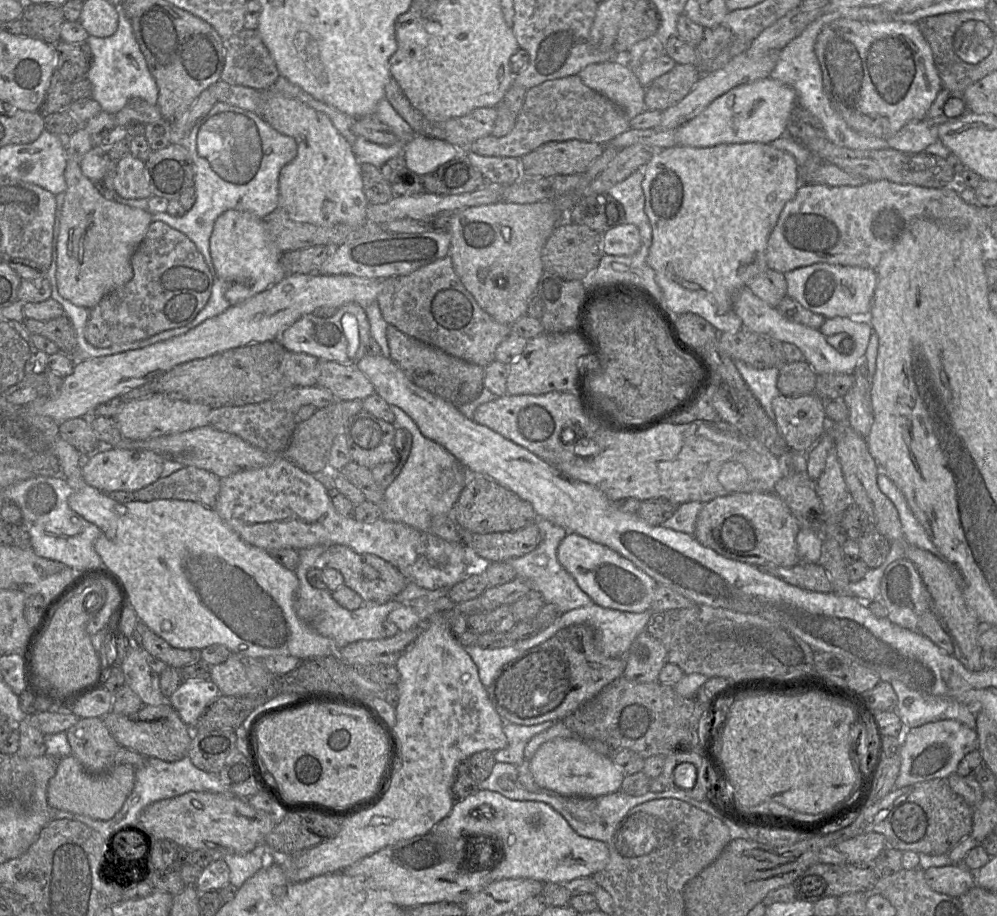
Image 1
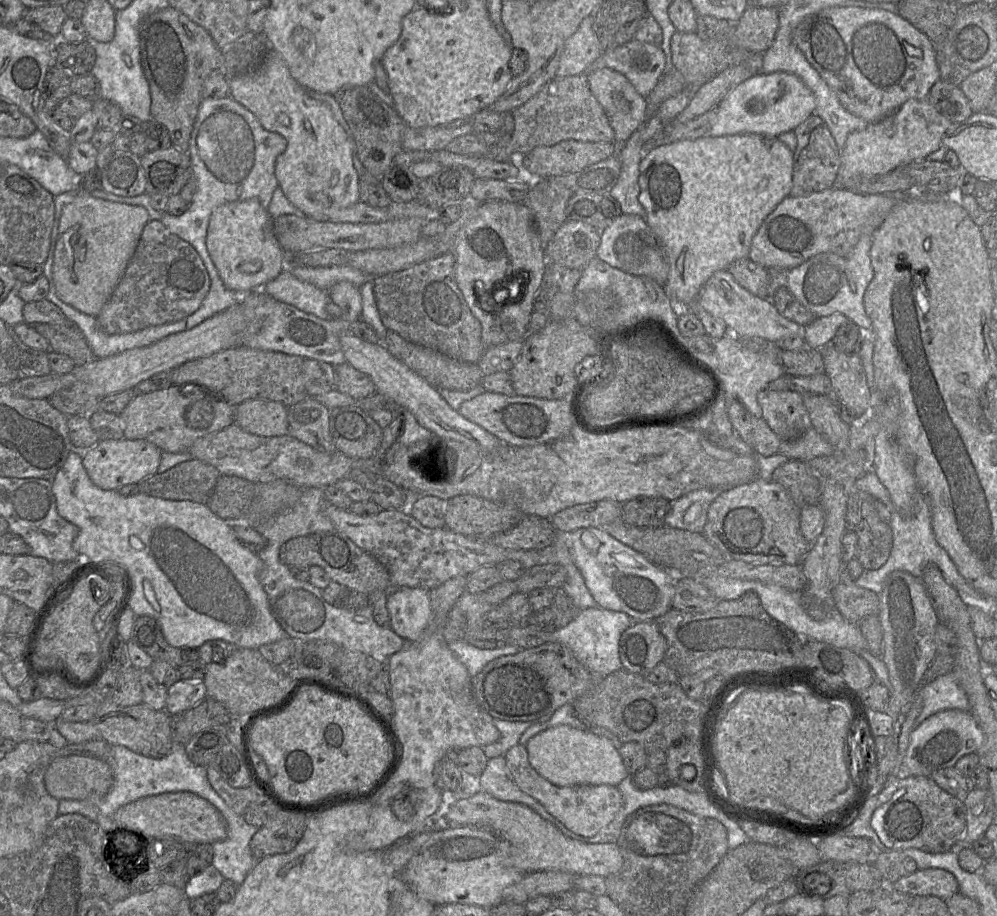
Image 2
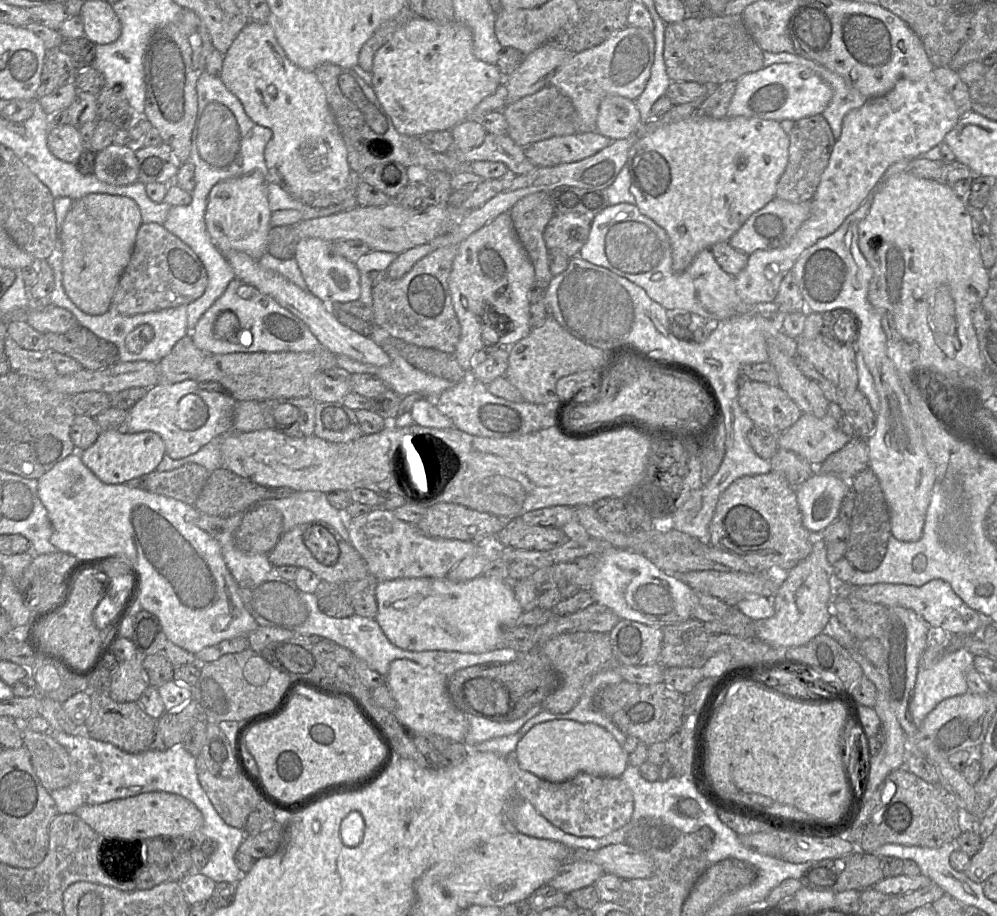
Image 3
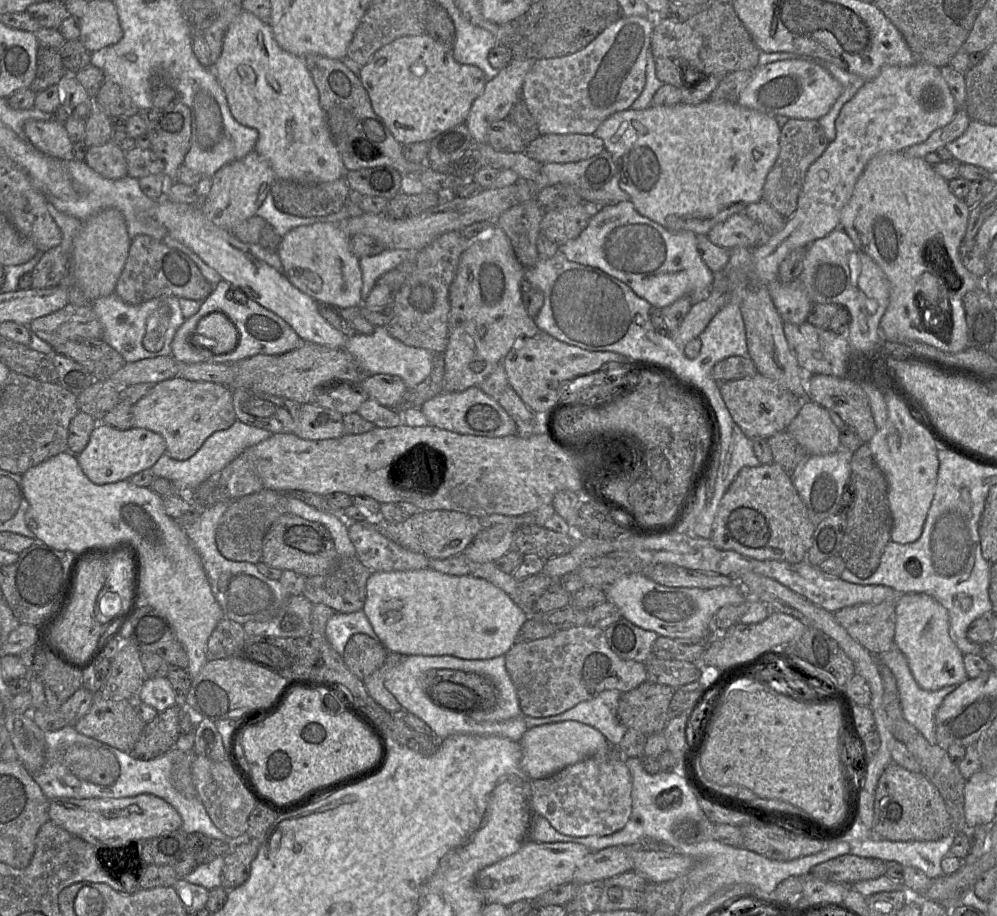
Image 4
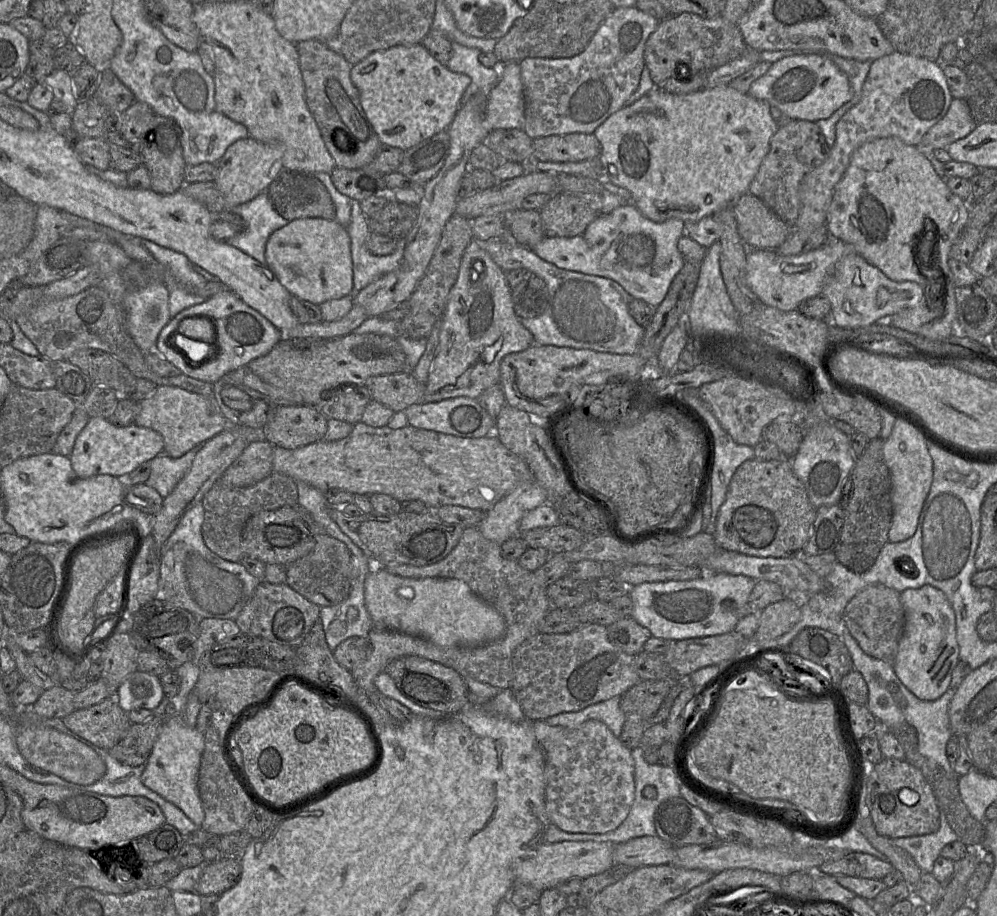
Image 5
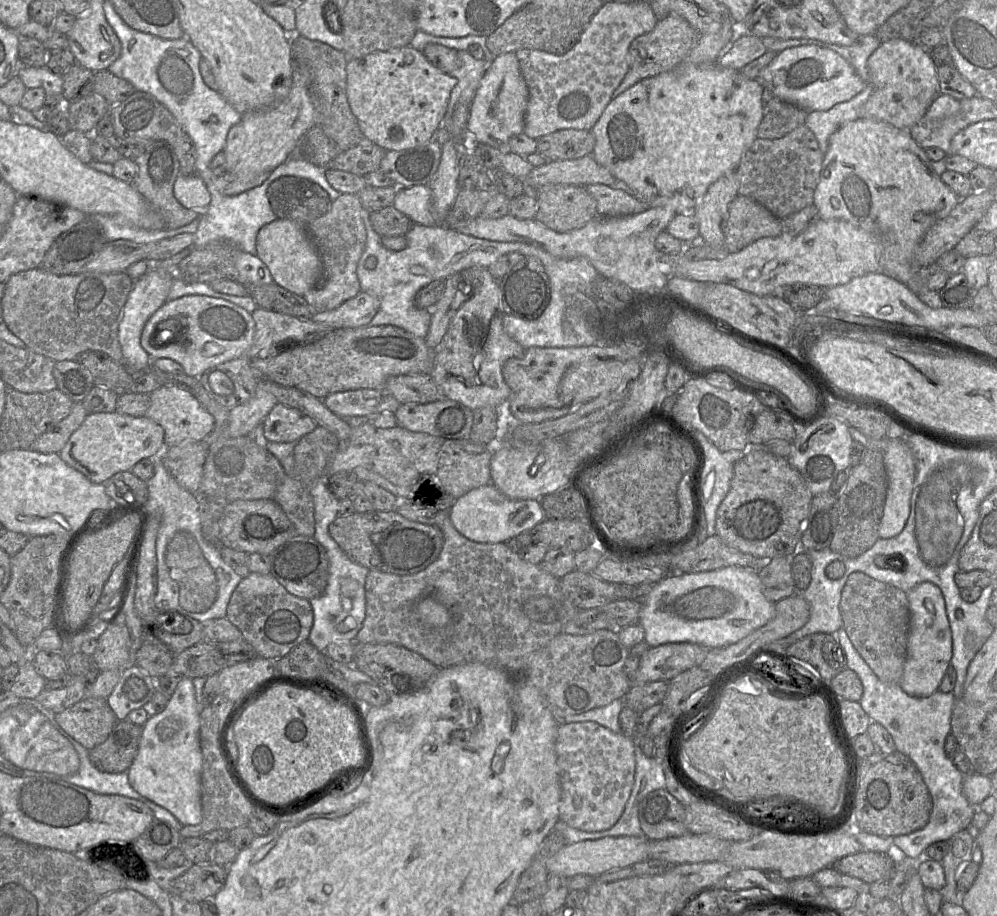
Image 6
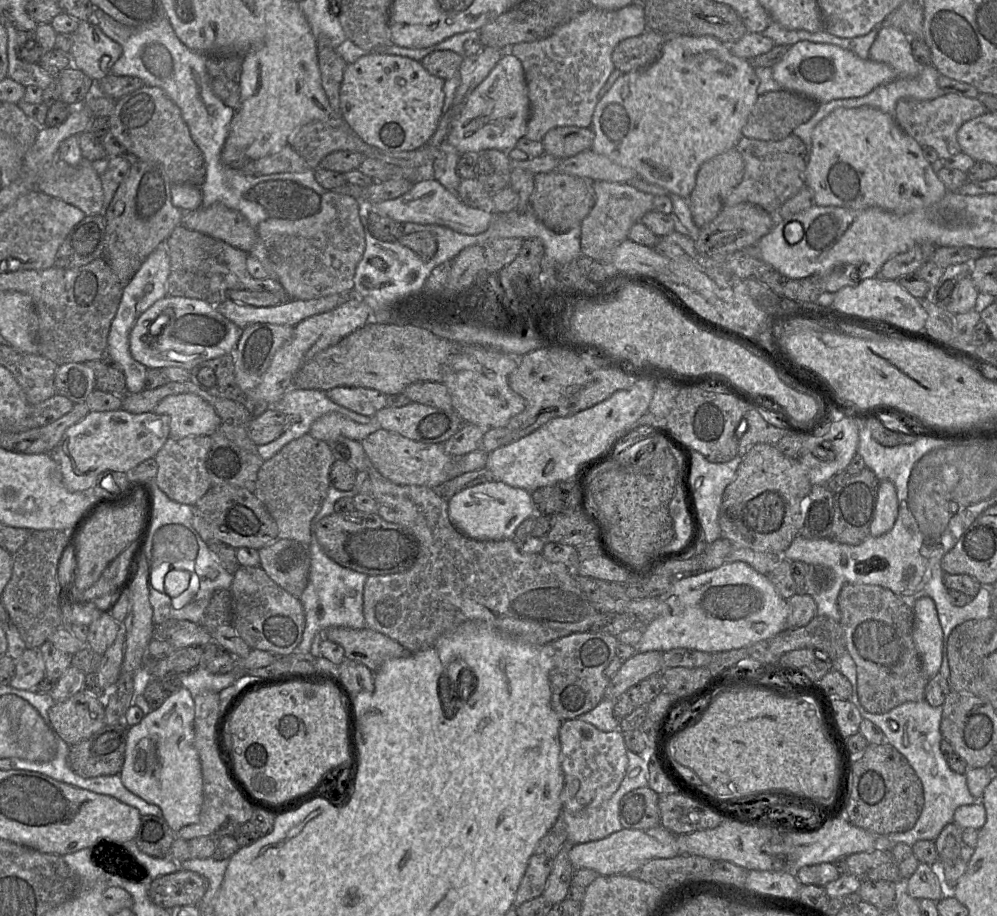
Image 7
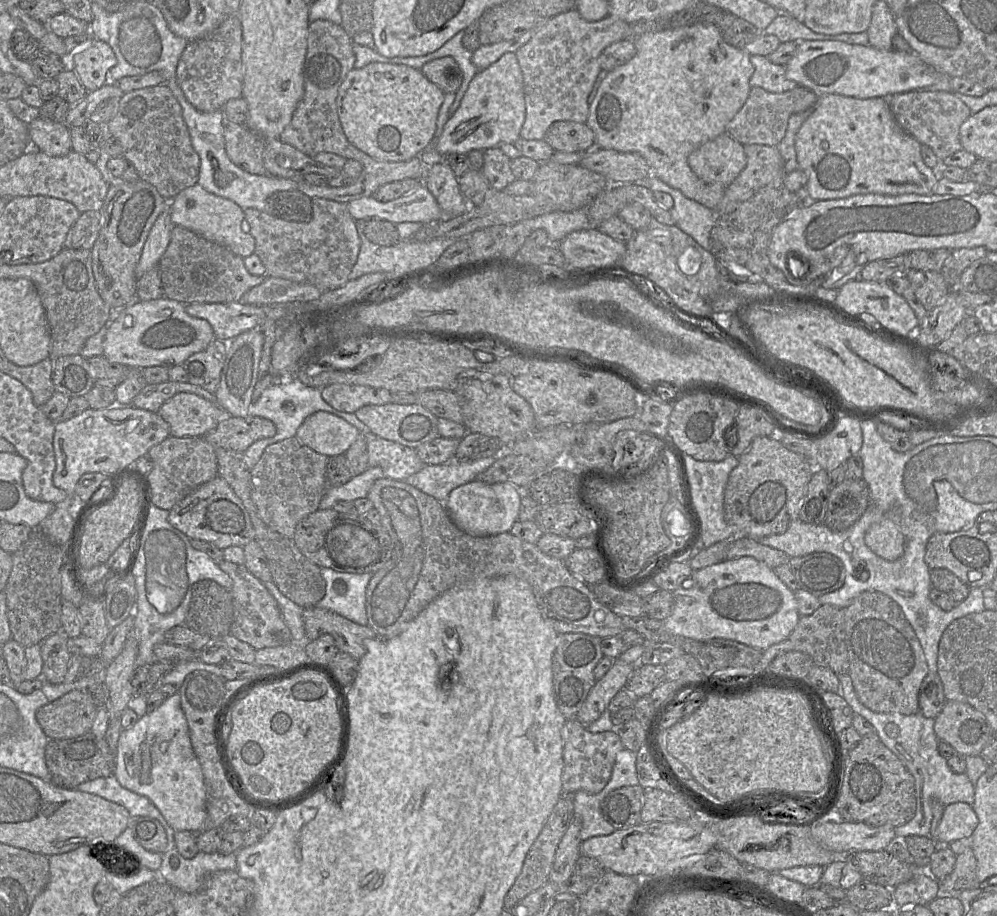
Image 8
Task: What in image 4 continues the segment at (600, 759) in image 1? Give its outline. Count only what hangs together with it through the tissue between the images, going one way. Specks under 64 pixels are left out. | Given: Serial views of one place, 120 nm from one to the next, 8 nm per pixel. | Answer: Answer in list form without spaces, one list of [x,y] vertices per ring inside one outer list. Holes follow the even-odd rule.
[[[564,721],[528,729],[520,740],[522,758],[520,767],[531,779],[552,776],[567,766],[593,756],[611,756],[616,750],[597,729],[576,721]]]

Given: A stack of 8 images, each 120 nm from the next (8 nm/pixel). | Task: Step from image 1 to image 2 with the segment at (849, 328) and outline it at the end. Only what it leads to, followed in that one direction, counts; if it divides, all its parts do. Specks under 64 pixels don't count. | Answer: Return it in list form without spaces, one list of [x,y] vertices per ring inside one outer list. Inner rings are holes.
[[[842,313],[817,317],[812,323],[805,326],[806,346],[813,349],[822,349],[830,345],[839,327],[849,321],[851,320]]]

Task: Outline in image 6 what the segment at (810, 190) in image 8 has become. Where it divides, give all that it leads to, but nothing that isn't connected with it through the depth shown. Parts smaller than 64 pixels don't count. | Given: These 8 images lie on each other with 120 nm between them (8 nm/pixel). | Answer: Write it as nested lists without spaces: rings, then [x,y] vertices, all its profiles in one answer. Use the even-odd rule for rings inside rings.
[[[857,119],[851,121],[840,127],[830,137],[829,147],[823,160],[820,181],[814,193],[814,203],[818,208],[821,218],[843,220],[879,237],[884,248],[884,252],[881,257],[881,268],[879,271],[904,283],[922,302],[929,307],[942,308],[943,305],[939,291],[929,289],[927,284],[920,277],[921,268],[914,264],[914,252],[925,233],[936,222],[947,217],[951,210],[959,203],[960,199],[953,192],[953,190],[941,180],[940,176],[933,170],[931,163],[932,161],[926,156],[924,149],[921,148],[910,136],[909,130],[899,129],[887,122],[870,119]]]

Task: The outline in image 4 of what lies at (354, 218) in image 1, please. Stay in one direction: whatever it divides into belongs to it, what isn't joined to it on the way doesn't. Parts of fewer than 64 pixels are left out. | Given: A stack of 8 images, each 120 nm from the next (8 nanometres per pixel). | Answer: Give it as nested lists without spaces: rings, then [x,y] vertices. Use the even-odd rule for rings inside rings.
[[[242,11],[230,24],[223,39],[223,48],[217,61],[212,64],[212,70],[217,81],[225,92],[231,114],[237,122],[244,126],[254,128],[258,132],[258,139],[255,145],[255,151],[265,158],[270,164],[276,179],[290,180],[300,183],[316,184],[333,182],[340,178],[344,178],[347,170],[342,162],[338,149],[334,143],[331,132],[329,130],[325,114],[319,103],[319,92],[309,73],[304,57],[295,56],[283,50],[276,42],[272,28],[269,23],[260,20],[250,12]]]

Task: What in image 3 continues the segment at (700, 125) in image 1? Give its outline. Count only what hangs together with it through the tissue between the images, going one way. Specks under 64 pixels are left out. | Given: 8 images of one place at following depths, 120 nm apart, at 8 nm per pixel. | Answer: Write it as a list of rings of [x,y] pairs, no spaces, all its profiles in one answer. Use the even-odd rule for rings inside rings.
[[[772,64],[744,75],[737,81],[726,117],[758,118],[777,122],[798,121],[822,114],[832,97],[832,88],[812,70],[797,64]]]

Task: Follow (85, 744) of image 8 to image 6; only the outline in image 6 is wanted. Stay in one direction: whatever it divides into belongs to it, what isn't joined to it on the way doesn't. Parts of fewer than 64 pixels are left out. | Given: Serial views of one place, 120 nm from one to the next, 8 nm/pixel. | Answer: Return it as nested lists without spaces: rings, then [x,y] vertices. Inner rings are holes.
[[[119,721],[107,739],[89,750],[92,764],[101,772],[128,772],[139,749],[143,725]]]

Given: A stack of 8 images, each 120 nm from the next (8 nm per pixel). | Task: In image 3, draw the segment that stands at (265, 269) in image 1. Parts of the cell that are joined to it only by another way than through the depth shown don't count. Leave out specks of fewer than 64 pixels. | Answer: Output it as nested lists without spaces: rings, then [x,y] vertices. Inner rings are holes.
[[[255,171],[220,181],[212,187],[208,195],[205,223],[212,242],[220,251],[241,251],[256,260],[266,253],[272,214],[268,206],[267,184],[267,178]]]

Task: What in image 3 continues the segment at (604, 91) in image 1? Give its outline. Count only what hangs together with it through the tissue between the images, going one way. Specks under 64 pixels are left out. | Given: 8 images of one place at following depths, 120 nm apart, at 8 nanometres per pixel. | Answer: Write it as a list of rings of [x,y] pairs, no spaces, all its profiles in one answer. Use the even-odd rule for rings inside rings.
[[[608,95],[601,101],[596,129],[600,134],[620,140],[634,134],[641,124],[641,114],[634,100]]]

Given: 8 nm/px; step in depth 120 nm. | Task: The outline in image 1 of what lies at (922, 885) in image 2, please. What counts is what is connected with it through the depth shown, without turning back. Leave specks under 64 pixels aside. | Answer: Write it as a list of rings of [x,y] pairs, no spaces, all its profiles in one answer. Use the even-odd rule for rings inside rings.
[[[961,864],[930,867],[925,872],[928,885],[936,892],[959,898],[976,886],[975,873]]]

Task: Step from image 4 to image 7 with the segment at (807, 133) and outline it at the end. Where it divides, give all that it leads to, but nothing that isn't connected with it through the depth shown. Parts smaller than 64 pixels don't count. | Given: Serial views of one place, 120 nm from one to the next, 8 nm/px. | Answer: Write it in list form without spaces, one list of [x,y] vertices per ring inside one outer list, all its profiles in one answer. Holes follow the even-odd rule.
[[[796,135],[778,141],[764,141],[742,137],[736,146],[745,163],[741,182],[725,199],[724,206],[740,203],[752,203],[761,206],[769,213],[777,210],[806,185],[806,168],[808,163],[807,148]]]

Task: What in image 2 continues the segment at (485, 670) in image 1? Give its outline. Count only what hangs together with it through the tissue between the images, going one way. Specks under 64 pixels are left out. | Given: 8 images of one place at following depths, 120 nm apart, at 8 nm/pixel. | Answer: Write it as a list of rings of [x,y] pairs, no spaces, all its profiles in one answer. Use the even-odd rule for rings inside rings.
[[[465,641],[447,642],[453,655],[465,665],[471,677],[476,676],[492,660],[502,656],[515,655],[521,649],[517,646],[504,646],[495,649],[479,649]]]

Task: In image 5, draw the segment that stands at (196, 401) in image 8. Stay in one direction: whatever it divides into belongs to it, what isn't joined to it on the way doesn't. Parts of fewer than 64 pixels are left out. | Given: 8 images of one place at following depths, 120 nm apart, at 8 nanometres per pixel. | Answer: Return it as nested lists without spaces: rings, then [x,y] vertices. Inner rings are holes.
[[[171,385],[157,386],[151,395],[139,403],[139,412],[134,420],[134,424],[158,432],[163,437],[166,456],[172,458],[183,456],[195,446],[205,443],[215,435],[226,430],[230,425],[219,410],[214,394],[211,399],[207,399],[200,394]]]

